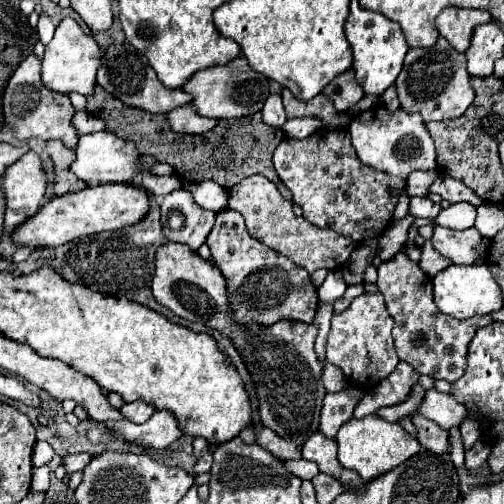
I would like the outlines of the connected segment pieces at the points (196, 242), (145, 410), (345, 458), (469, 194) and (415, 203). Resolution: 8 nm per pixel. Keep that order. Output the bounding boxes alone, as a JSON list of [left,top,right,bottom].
[[161,190,215,250],[119,402,155,424],[335,414,417,480],[429,175,481,206],[409,196,441,220]]

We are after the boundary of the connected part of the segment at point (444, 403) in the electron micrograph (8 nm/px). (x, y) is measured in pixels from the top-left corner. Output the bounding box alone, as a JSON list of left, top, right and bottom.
[419,390,467,430]

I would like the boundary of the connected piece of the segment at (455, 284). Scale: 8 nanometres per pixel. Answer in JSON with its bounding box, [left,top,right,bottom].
[433,264,503,318]

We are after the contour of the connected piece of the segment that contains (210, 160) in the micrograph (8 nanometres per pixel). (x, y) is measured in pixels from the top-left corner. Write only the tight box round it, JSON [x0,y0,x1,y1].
[87,86,291,194]

